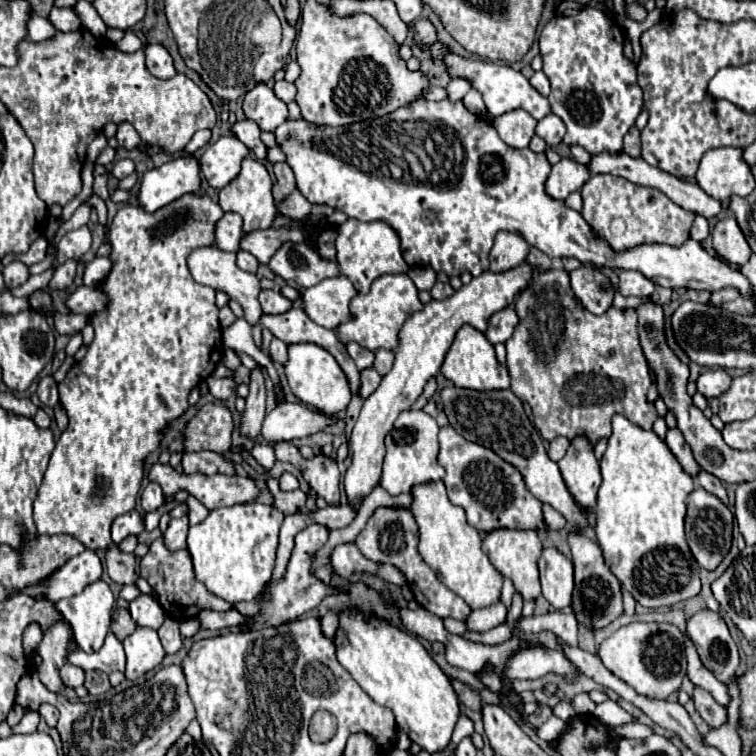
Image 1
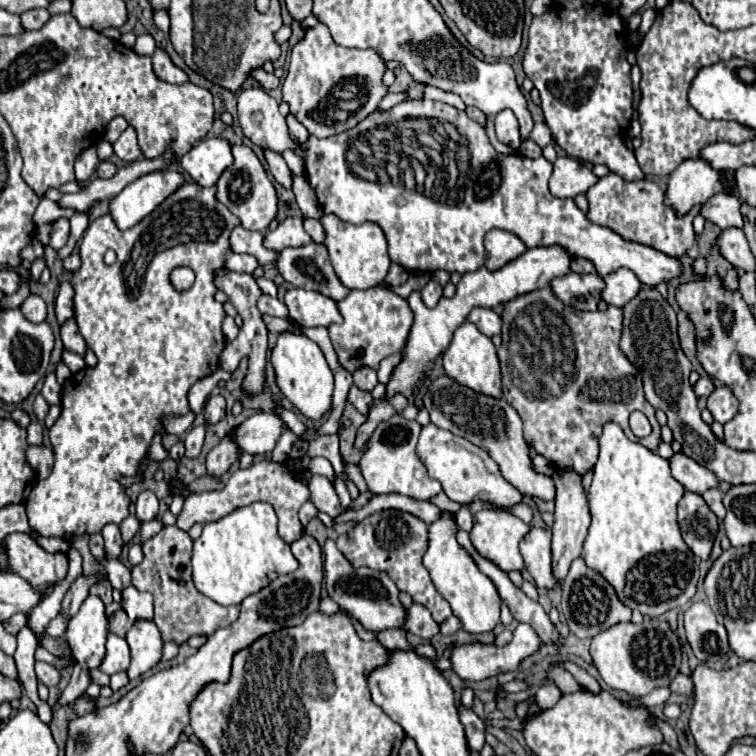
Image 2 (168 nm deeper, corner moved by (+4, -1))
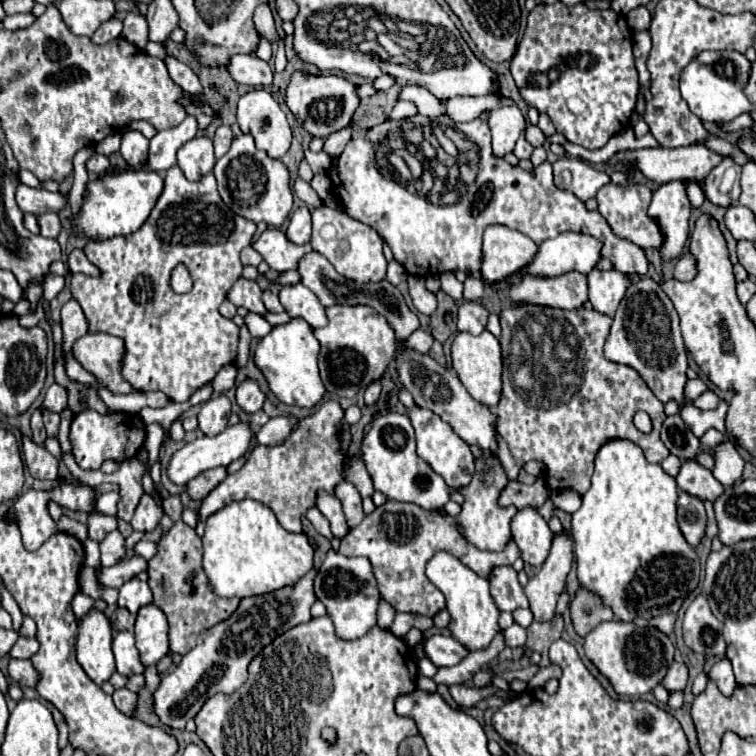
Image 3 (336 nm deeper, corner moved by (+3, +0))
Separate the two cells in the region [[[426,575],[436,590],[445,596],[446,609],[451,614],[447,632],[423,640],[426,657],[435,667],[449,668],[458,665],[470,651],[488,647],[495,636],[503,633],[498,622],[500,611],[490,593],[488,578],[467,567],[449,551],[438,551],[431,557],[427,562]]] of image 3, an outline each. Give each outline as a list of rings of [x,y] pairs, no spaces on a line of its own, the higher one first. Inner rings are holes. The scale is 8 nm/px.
[[[438,551],[431,557],[427,562],[426,575],[427,579],[435,585],[436,590],[441,591],[445,596],[446,609],[451,614],[447,633],[463,643],[469,652],[488,647],[495,636],[503,633],[498,622],[500,611],[490,593],[488,578],[467,567],[449,551]]]
[[[450,633],[433,635],[423,640],[426,657],[437,668],[449,668],[458,665],[469,655],[463,643],[452,638]]]

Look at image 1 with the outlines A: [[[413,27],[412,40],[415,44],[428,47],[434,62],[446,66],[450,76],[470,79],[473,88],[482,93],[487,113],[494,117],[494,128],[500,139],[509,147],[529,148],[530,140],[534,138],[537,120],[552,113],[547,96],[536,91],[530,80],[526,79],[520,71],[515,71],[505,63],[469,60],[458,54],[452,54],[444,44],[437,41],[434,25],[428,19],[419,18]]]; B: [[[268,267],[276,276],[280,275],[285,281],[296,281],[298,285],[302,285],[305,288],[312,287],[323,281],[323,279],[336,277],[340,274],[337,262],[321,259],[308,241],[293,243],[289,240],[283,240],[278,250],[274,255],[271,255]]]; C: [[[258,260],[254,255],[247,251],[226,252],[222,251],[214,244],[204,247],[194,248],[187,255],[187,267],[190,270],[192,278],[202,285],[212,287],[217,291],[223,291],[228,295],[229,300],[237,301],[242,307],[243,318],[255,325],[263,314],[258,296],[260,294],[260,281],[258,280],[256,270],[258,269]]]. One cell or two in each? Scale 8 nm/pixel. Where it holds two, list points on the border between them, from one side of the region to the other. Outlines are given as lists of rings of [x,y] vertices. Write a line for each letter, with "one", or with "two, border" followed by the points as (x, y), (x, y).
A: two, border (494, 118), (513, 108), (521, 108), (526, 110), (536, 120)
B: one
C: two, border (237, 254), (236, 263), (247, 272), (255, 273)

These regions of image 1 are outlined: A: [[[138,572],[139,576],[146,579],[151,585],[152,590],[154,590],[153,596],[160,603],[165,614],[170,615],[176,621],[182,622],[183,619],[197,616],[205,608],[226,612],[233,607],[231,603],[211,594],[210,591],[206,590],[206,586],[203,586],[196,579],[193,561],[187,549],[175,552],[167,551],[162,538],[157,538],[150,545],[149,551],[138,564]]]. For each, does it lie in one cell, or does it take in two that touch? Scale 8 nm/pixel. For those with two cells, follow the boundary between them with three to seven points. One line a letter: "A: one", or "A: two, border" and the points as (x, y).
A: one

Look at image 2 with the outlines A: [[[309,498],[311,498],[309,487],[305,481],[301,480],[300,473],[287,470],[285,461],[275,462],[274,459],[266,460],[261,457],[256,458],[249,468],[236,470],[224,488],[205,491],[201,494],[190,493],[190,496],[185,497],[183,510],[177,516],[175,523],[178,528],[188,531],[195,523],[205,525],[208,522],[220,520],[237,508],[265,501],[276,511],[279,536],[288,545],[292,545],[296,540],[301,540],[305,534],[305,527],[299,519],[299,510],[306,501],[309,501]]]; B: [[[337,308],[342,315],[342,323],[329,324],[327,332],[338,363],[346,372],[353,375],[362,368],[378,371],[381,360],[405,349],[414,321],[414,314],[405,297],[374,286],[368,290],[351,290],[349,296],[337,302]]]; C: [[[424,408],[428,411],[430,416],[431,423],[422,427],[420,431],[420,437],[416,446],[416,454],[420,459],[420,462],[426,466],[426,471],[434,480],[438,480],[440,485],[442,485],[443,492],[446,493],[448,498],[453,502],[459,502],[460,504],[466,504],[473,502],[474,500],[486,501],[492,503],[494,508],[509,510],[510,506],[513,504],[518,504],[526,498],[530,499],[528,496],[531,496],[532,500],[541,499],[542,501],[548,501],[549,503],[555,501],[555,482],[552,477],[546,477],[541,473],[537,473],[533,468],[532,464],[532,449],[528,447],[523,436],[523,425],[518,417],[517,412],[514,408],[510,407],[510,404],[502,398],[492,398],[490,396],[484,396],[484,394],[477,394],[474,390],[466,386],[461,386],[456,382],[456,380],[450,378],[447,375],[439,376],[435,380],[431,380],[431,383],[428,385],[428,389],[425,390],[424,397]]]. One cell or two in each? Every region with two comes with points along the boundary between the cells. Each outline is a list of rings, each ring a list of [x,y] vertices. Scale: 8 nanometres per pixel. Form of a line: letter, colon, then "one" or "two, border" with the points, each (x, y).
A: one
B: one
C: two, border (431, 423), (465, 437), (479, 446), (496, 464), (498, 471), (524, 497)

